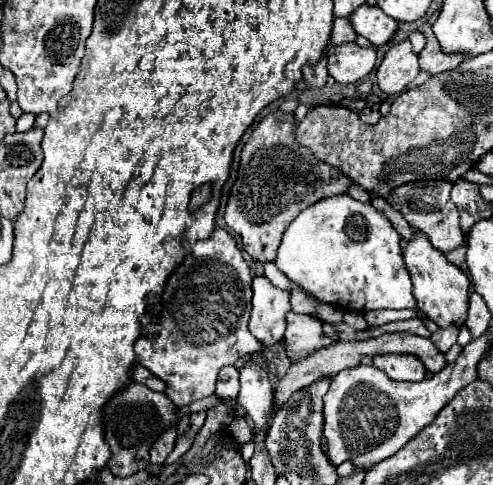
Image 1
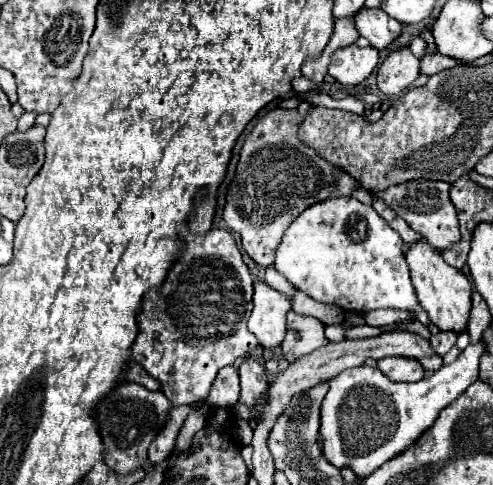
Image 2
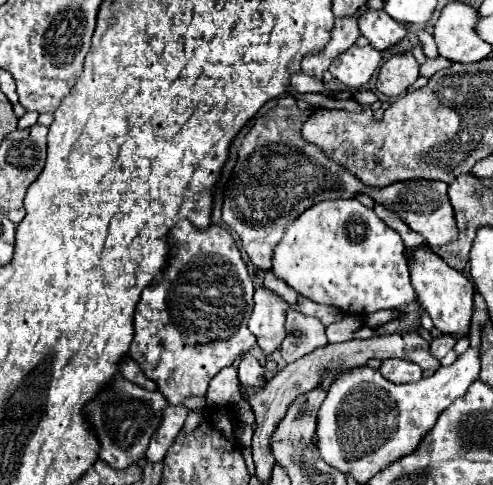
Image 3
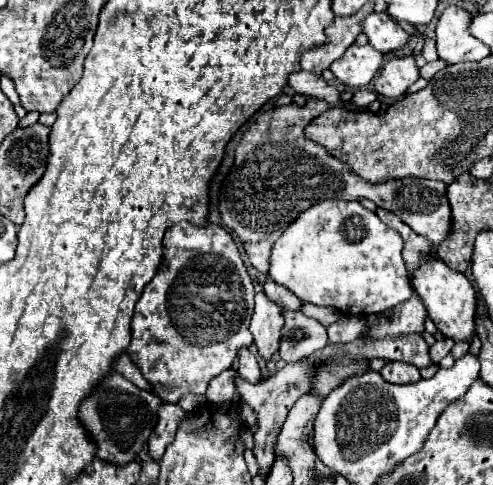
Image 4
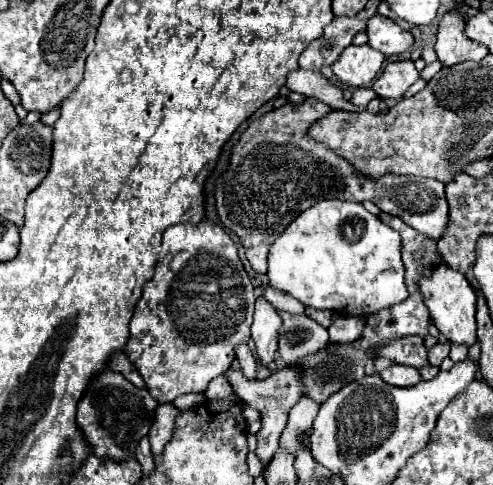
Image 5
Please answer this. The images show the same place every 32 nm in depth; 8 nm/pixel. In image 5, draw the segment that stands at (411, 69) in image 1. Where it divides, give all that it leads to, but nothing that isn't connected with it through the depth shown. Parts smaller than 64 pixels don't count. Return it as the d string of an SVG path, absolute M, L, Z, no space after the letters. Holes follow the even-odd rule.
M412 60L388 62L380 78L374 80L372 90L382 98L402 98L404 92L420 78Z

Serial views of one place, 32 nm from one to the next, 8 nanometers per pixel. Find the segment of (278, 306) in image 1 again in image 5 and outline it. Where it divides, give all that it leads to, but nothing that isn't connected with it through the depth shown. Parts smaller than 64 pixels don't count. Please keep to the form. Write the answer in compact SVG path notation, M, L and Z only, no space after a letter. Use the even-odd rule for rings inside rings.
M256 298L254 322L250 326L252 340L256 344L256 354L264 366L268 366L278 350L278 328L282 326L282 318L278 310L264 298Z

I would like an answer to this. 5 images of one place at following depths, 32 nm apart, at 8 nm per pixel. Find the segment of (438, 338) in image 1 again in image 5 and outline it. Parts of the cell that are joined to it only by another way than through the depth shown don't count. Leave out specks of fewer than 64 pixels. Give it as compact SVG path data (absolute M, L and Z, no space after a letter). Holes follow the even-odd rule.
M444 342L444 344L432 346L432 348L428 350L428 360L430 360L430 364L432 364L432 366L440 366L440 362L448 356L450 346L452 346L452 342Z

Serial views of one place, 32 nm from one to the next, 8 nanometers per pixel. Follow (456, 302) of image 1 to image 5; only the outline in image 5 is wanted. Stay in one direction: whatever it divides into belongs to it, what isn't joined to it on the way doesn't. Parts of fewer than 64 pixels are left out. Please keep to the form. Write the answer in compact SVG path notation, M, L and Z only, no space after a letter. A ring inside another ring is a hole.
M436 264L428 272L428 276L418 278L418 290L424 298L424 304L430 310L434 326L440 330L444 338L448 338L454 344L468 346L476 342L476 292L464 274L448 268L446 264Z

